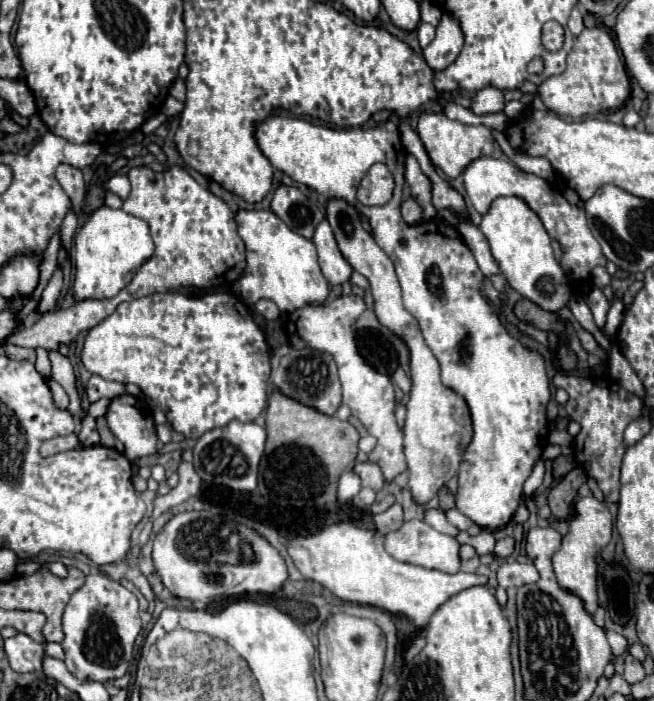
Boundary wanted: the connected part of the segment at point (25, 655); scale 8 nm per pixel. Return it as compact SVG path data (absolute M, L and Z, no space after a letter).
M18 634L4 640L4 652L10 662L10 668L16 672L36 672L42 668L44 646L34 642L26 634Z

